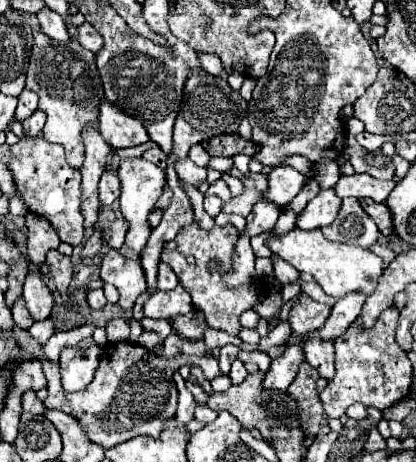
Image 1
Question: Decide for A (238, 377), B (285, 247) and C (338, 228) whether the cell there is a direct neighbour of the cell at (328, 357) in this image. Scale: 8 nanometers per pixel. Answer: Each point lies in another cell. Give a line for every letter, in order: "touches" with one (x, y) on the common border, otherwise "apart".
A: apart
B: apart
C: apart

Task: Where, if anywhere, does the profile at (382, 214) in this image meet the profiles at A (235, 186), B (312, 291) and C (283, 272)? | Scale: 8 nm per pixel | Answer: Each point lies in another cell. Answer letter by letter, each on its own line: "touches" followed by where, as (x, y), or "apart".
A: apart
B: apart
C: apart

